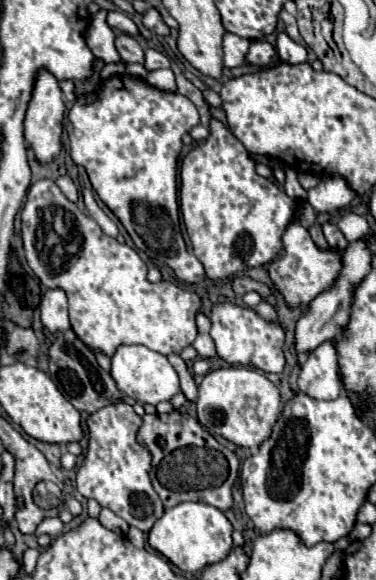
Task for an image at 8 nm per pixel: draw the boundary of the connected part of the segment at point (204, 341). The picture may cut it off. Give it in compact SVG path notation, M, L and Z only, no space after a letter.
M198 313L196 315L196 325L198 325L198 337L194 341L194 349L198 351L200 357L204 359L214 359L218 353L216 353L216 345L210 337L210 319L204 315L204 313Z

